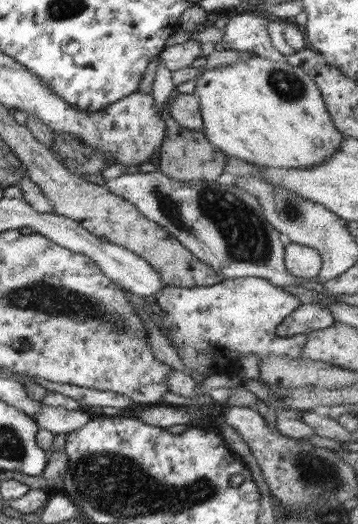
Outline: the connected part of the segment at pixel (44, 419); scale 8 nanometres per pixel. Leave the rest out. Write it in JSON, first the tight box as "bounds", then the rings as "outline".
{"bounds":[32,402,90,435],"outline":[[[42,402],[41,409],[32,418],[37,422],[39,428],[50,430],[54,435],[78,431],[90,420],[90,416],[86,412],[68,410],[60,406],[48,406]]]}

